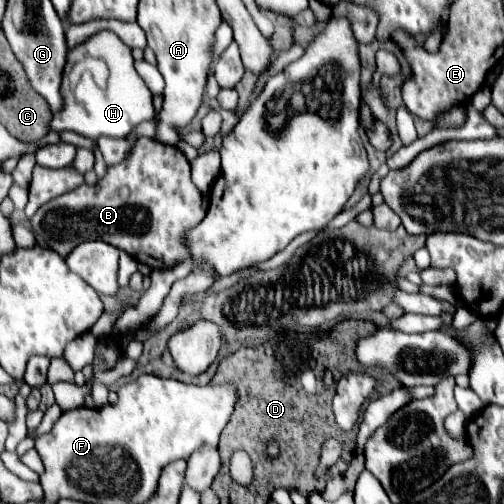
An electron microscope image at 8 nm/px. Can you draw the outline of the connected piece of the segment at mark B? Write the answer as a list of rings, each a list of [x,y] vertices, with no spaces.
[[[142,136],[140,140],[136,140],[136,146],[132,146],[132,150],[128,152],[128,158],[124,158],[124,162],[116,166],[110,166],[108,174],[102,180],[98,180],[96,186],[82,184],[70,190],[68,194],[54,198],[52,202],[46,202],[32,216],[30,222],[36,238],[54,252],[58,252],[62,258],[66,258],[70,250],[76,248],[80,242],[104,240],[128,252],[134,260],[138,260],[144,266],[150,266],[152,270],[166,270],[188,258],[184,254],[184,230],[192,230],[192,226],[196,226],[202,218],[202,194],[190,180],[190,164],[186,156],[176,146],[168,146]]]

